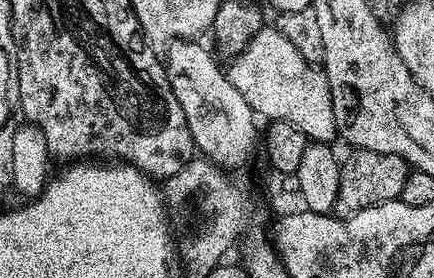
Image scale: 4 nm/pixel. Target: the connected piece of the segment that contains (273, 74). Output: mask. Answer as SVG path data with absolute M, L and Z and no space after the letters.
M264 25L249 41L240 55L230 60L227 75L233 81L237 93L249 101L256 116L267 121L288 123L296 127L308 140L334 144L337 139L333 103L329 83L318 66L309 65L306 57L289 37L279 32L278 26Z

